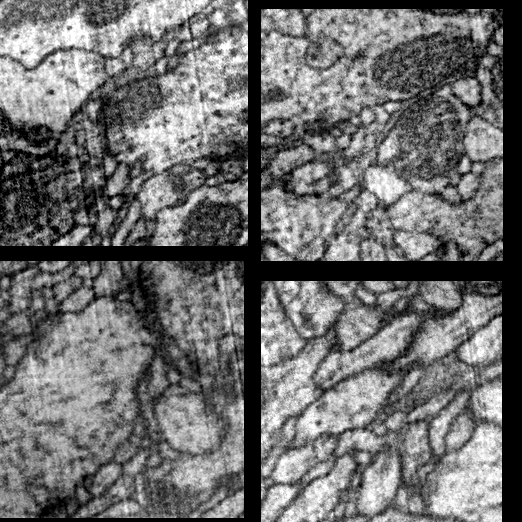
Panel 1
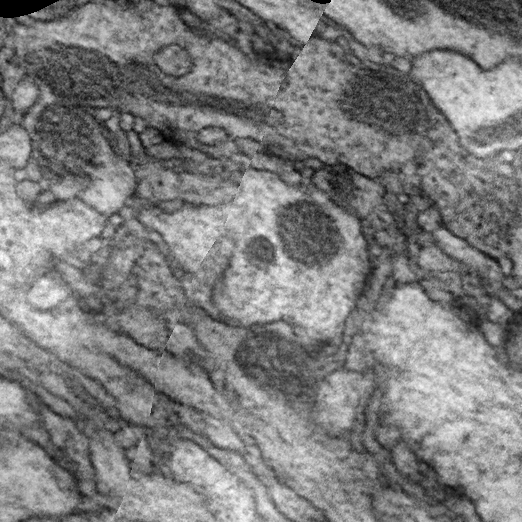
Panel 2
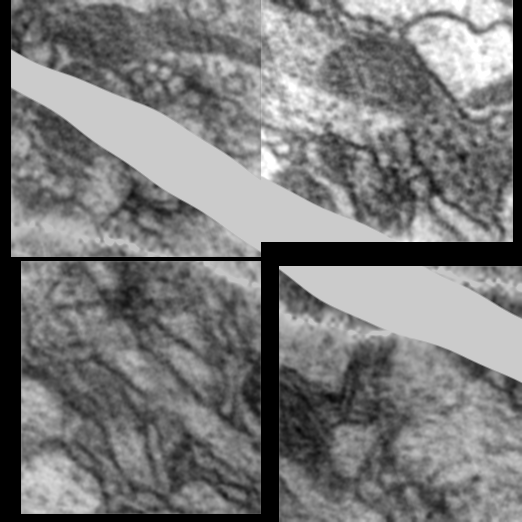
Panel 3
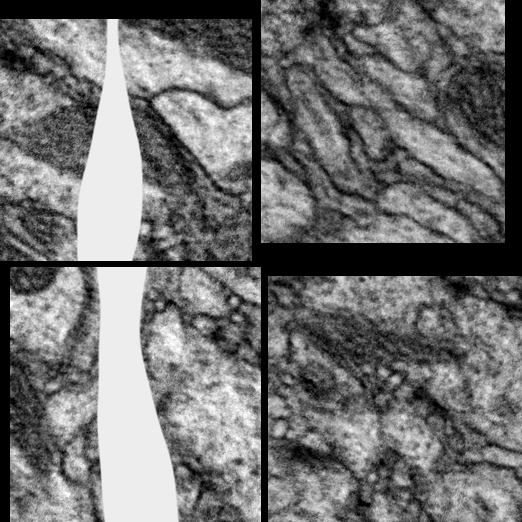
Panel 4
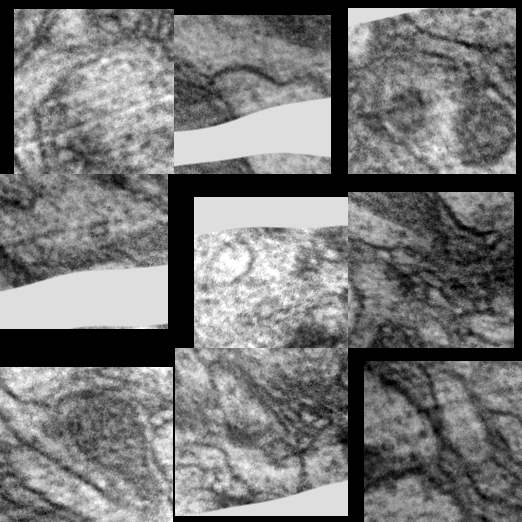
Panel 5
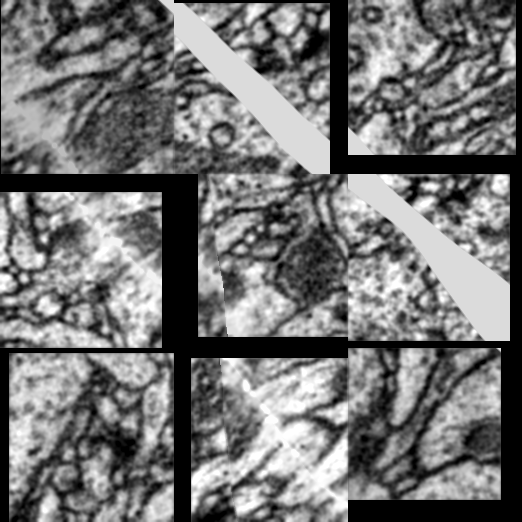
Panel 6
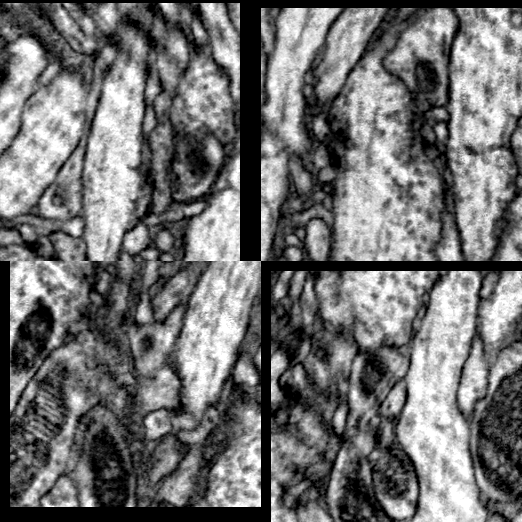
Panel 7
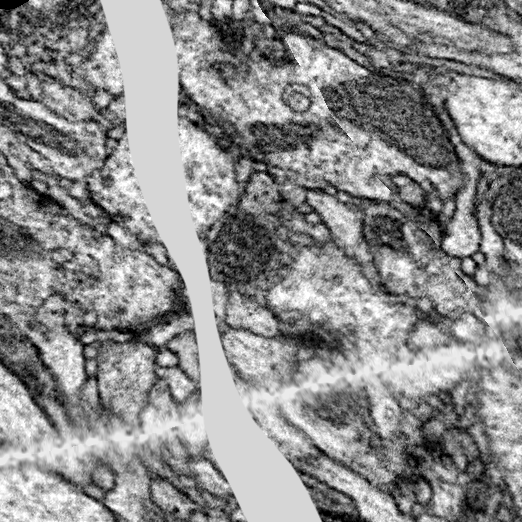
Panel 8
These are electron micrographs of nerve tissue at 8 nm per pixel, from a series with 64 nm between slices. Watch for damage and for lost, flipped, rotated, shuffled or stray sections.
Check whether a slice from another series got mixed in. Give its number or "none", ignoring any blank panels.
7

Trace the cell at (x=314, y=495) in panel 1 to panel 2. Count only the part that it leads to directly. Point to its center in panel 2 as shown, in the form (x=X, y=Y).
(x=189, y=462)

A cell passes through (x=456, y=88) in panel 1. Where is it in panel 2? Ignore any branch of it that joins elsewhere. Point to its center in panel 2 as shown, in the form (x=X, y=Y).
(x=25, y=94)

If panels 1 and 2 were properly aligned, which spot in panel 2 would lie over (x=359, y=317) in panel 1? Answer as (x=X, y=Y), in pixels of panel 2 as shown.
(x=133, y=314)

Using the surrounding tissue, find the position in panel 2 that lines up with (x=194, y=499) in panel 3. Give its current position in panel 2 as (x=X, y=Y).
(x=187, y=465)

